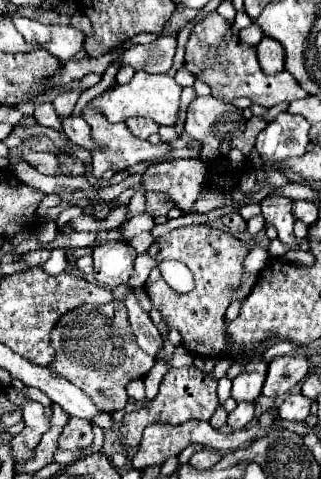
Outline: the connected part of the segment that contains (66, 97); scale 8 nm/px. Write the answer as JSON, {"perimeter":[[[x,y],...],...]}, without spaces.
{"perimeter":[[[87,74],[85,78],[77,80],[69,90],[57,94],[55,100],[53,100],[53,106],[55,106],[57,114],[59,114],[59,116],[67,116],[67,114],[71,114],[73,108],[75,108],[75,104],[77,104],[77,100],[79,100],[79,96],[83,94],[83,90],[95,86],[99,80],[101,80],[101,76],[97,76],[97,74]]]}

